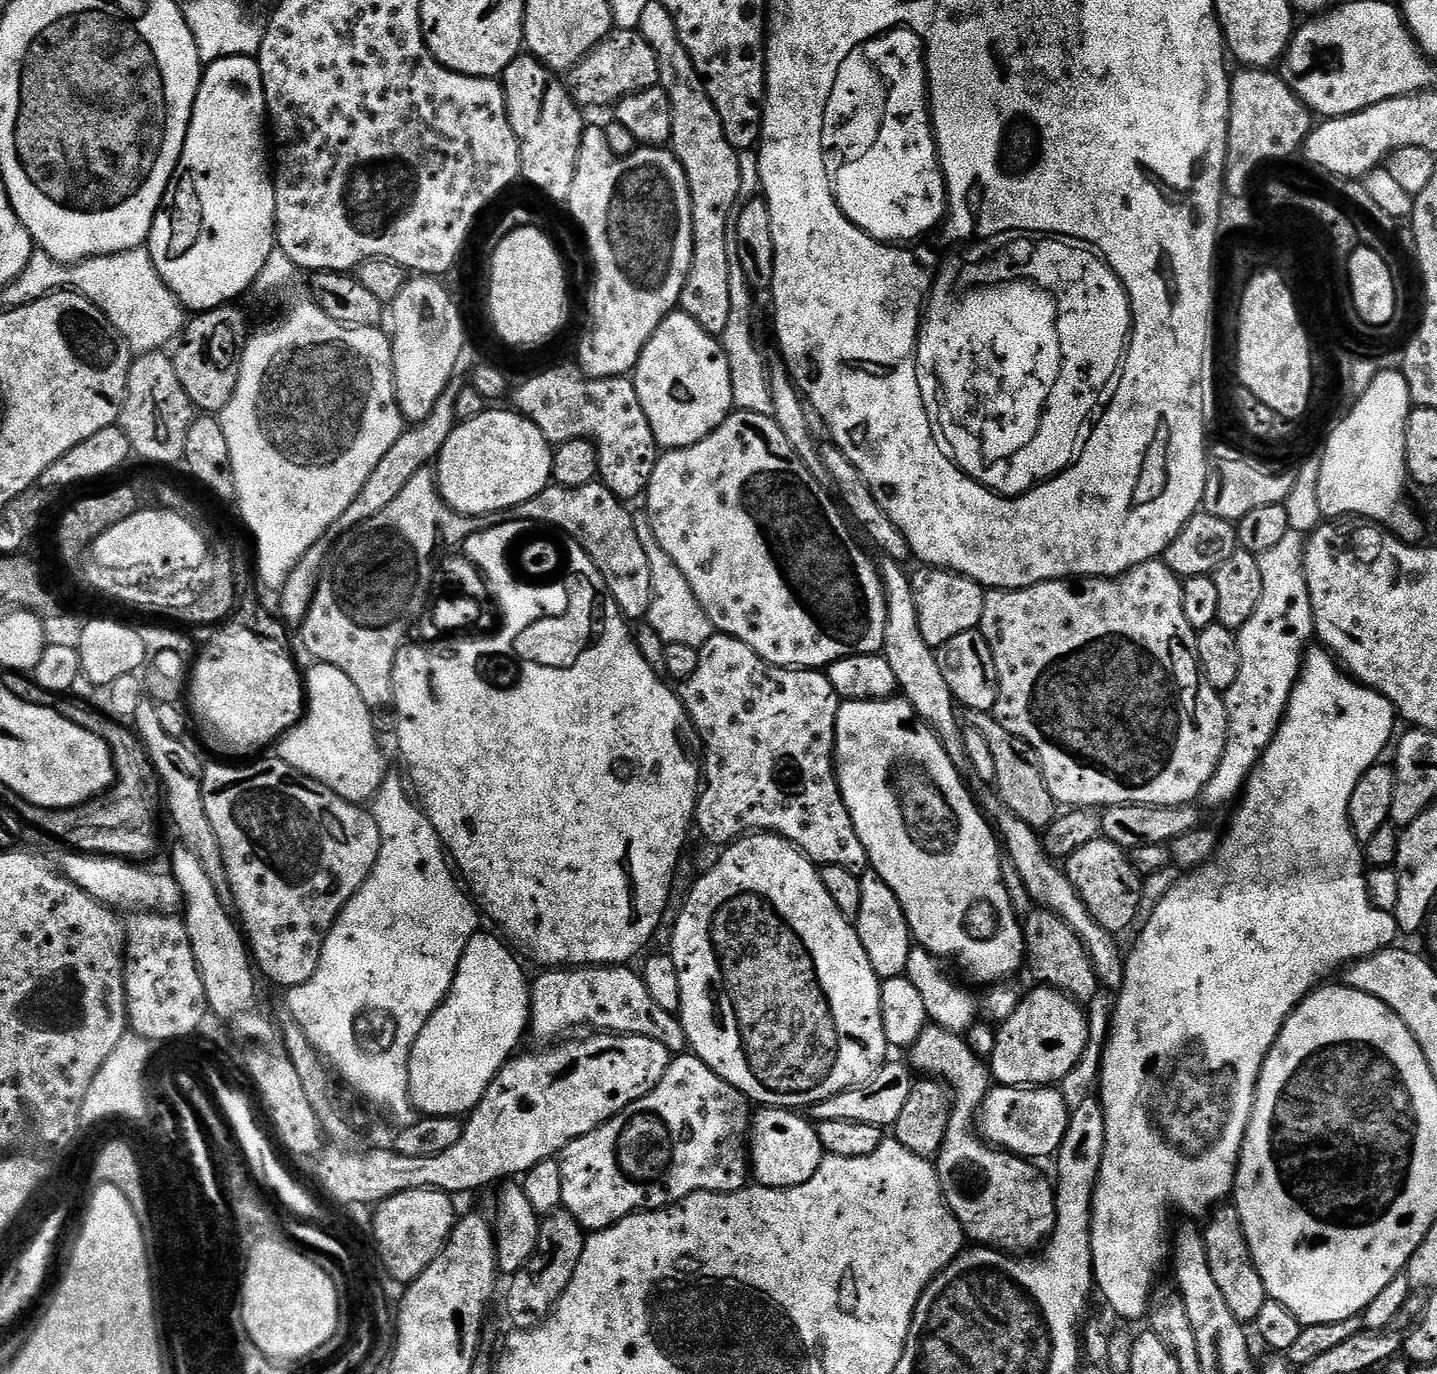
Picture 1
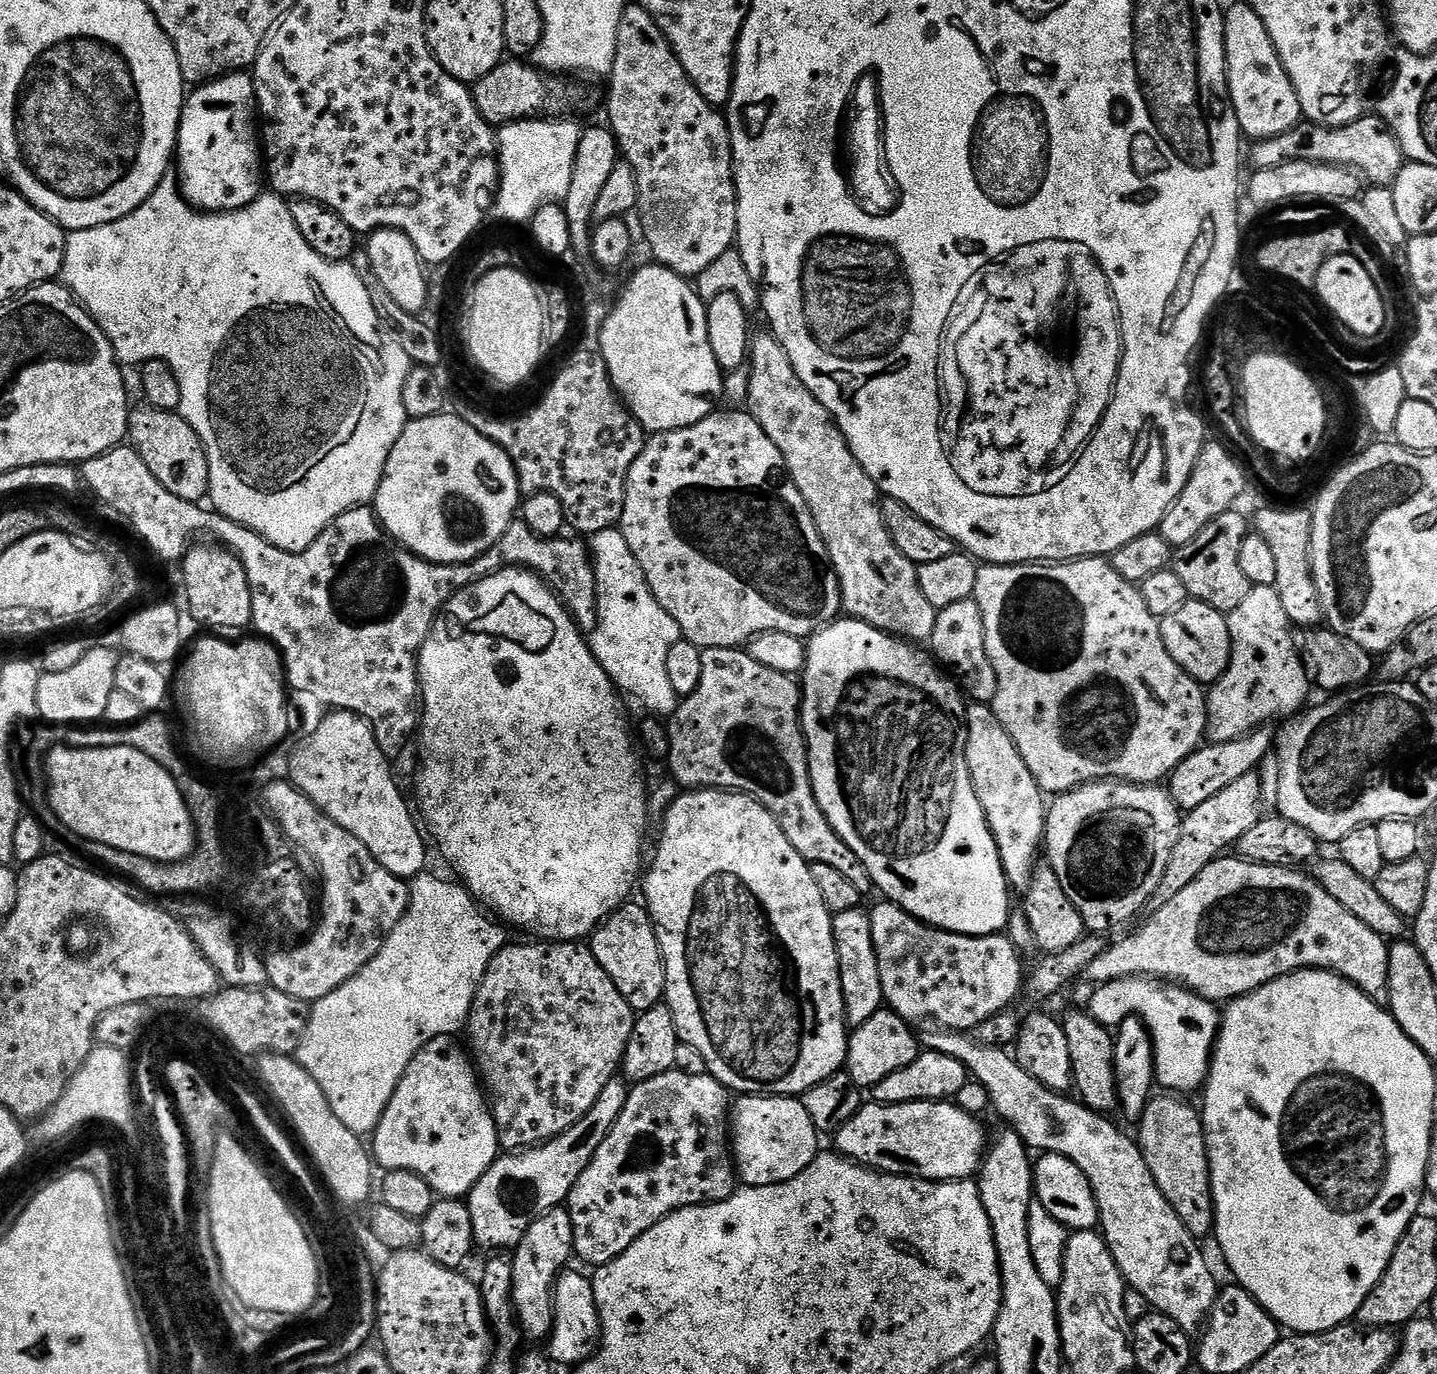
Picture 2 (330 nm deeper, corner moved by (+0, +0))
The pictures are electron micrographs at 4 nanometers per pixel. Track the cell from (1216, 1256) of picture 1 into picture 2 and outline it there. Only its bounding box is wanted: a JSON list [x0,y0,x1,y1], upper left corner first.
[1138,1094,1216,1238]

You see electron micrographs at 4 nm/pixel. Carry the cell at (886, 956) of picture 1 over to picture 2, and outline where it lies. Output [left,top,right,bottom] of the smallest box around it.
[832,907,885,1026]

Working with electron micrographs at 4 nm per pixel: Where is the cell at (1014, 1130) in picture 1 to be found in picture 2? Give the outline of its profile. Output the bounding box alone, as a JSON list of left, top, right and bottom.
[834,1100,990,1180]

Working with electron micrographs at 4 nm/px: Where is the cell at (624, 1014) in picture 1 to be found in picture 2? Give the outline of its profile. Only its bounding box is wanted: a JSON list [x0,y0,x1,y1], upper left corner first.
[466,942,637,1153]

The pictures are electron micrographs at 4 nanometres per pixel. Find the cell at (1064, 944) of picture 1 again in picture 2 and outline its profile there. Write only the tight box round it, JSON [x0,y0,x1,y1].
[1062,1011,1118,1114]

